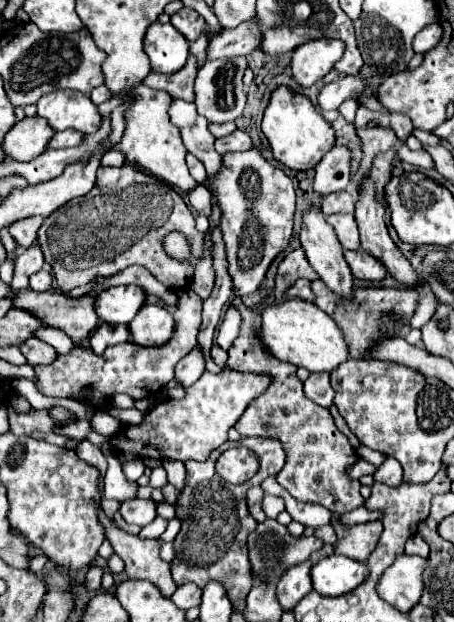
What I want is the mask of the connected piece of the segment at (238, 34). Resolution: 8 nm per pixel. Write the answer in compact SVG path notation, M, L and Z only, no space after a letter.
M247 20L233 30L223 30L223 34L213 36L207 46L207 62L215 58L247 56L259 46L259 32L255 20Z

